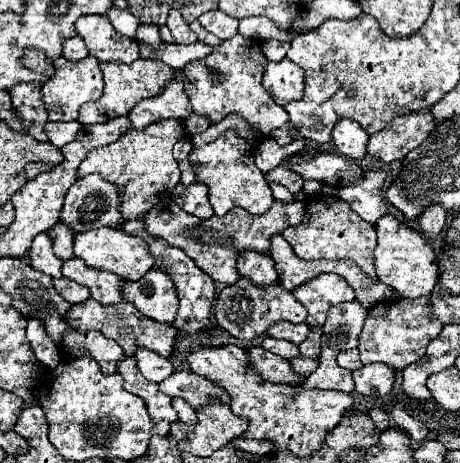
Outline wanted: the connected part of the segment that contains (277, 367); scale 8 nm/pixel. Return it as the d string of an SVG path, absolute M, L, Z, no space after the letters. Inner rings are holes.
M253 347L249 349L249 357L251 357L251 367L261 375L263 381L271 381L271 383L291 383L291 385L301 385L307 377L299 377L293 369L291 363L283 357L277 357L269 351L265 351L263 347Z

